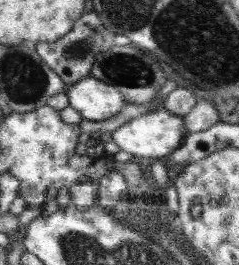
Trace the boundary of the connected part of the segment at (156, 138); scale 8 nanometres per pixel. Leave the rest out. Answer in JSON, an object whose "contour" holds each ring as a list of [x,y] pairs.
{"contour":[[[159,108],[155,112],[143,114],[127,122],[124,126],[117,128],[111,134],[111,141],[113,141],[123,152],[129,153],[134,156],[134,159],[148,158],[162,159],[171,154],[173,150],[177,150],[185,140],[185,121],[183,118]]]}

